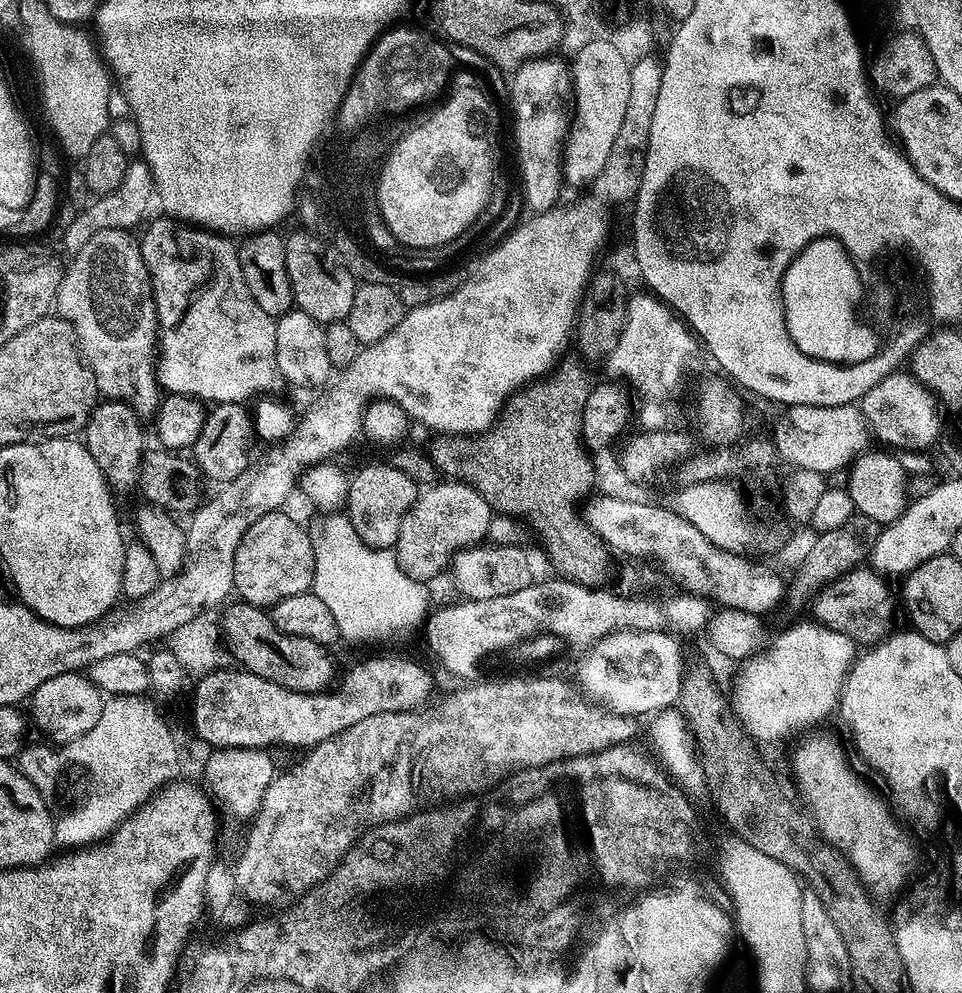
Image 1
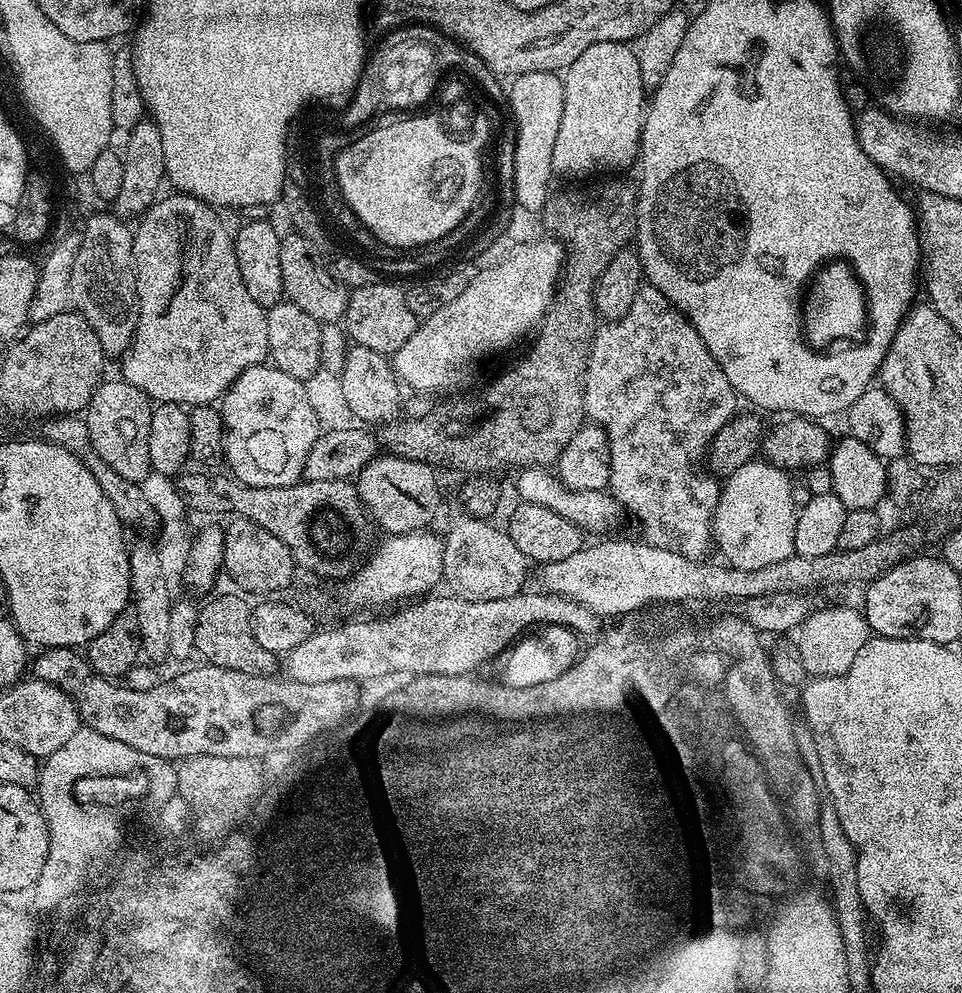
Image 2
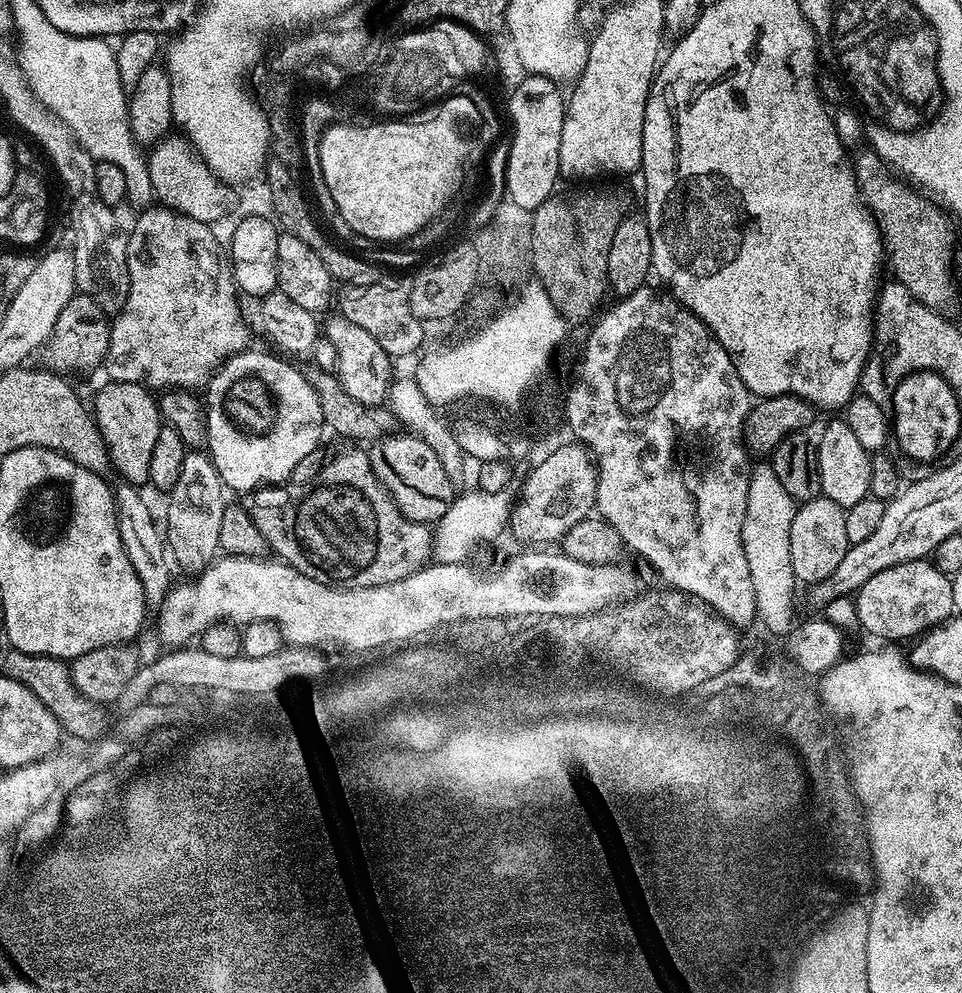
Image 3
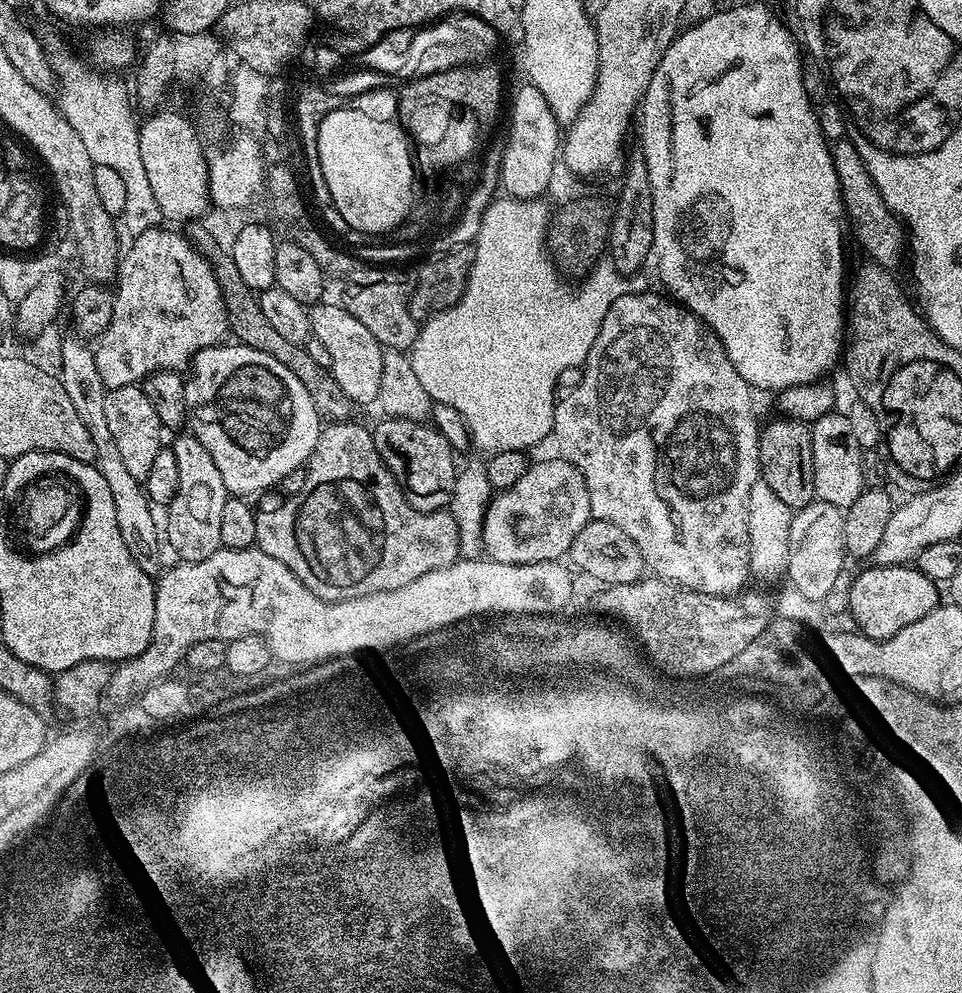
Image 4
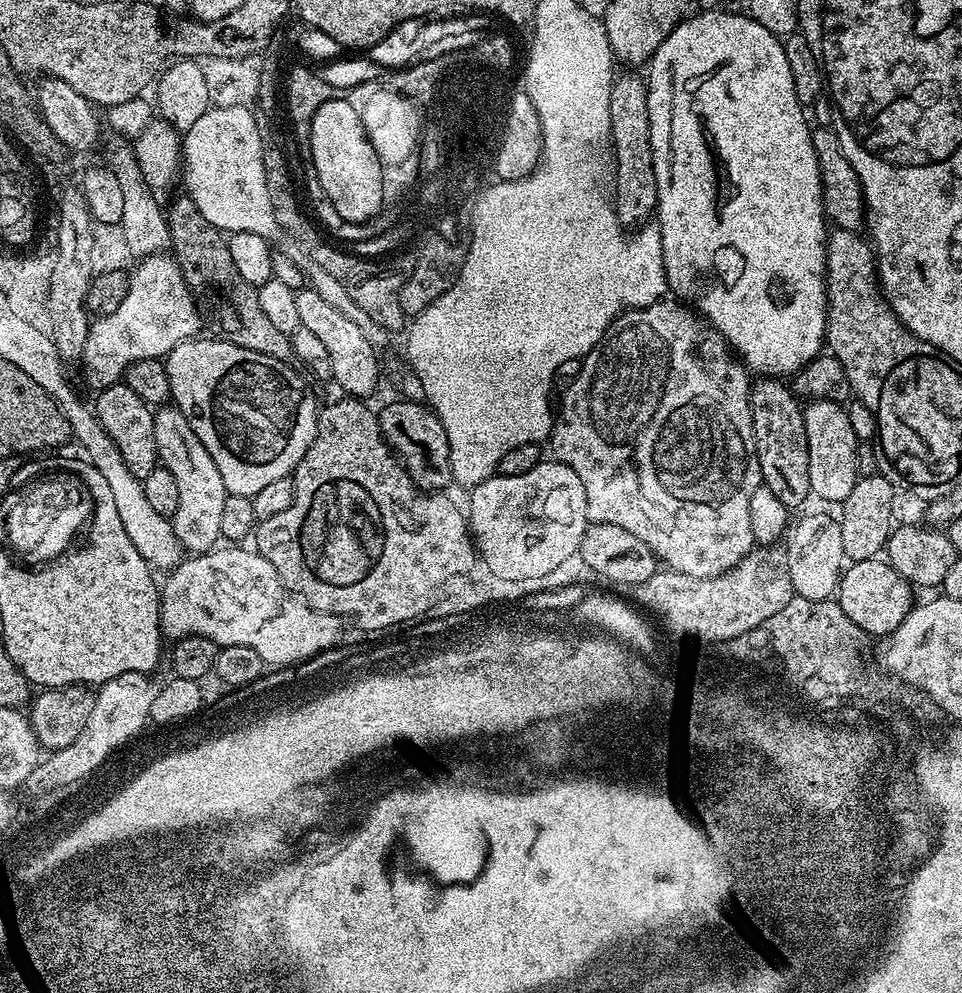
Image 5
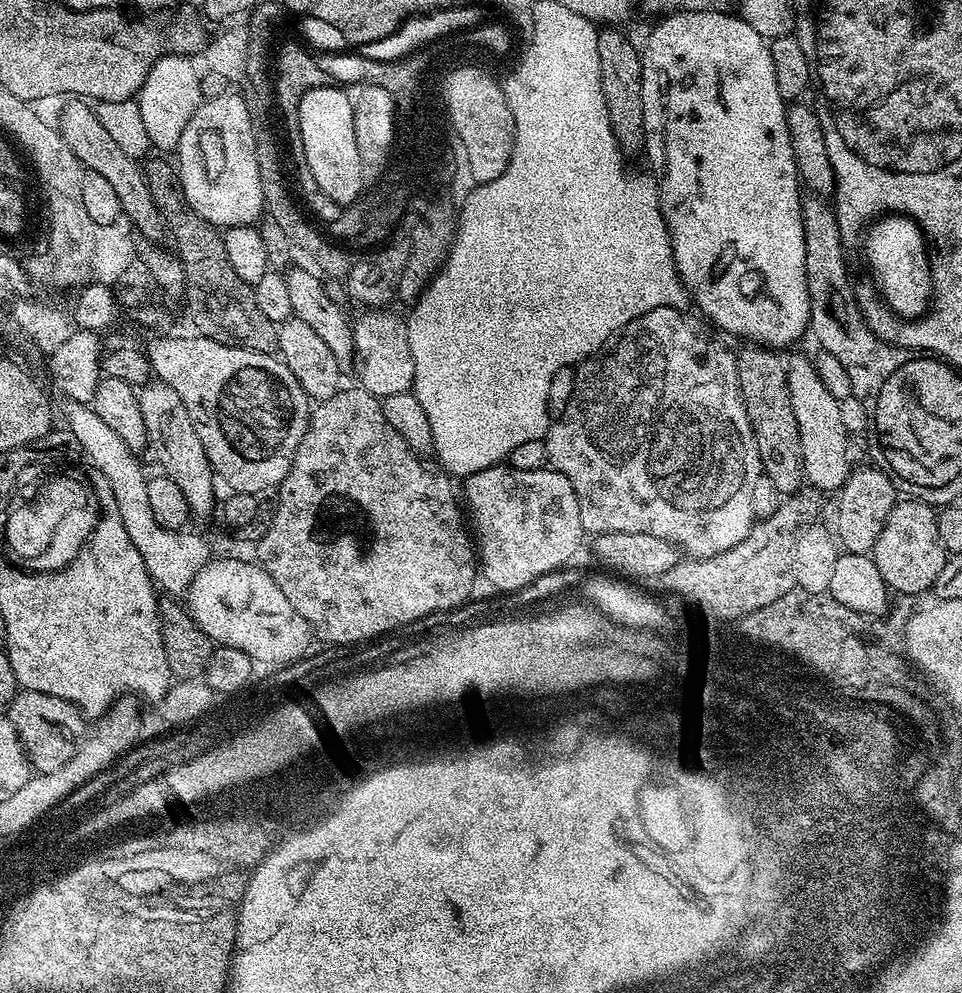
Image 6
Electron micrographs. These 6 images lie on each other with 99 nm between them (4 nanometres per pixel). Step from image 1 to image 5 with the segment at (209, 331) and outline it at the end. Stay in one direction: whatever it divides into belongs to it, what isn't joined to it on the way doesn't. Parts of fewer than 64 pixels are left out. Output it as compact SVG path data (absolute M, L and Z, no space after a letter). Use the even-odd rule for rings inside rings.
M149 254L139 261L136 269L131 269L128 277L126 298L122 298L122 306L114 310L114 314L97 316L89 323L82 367L88 380L96 384L97 389L108 388L123 377L124 372L139 360L159 360L185 340L193 339L200 328L202 313L192 297L188 283L180 263L172 254Z

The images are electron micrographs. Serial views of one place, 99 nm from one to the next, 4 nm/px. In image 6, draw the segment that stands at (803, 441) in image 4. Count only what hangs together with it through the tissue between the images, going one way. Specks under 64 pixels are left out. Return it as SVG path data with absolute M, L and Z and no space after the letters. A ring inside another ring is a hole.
M744 346L736 357L738 382L743 394L747 417L754 430L755 445L758 446L761 469L770 478L781 495L797 493L803 485L801 434L794 415L793 400L788 384L788 366L779 351L763 346Z

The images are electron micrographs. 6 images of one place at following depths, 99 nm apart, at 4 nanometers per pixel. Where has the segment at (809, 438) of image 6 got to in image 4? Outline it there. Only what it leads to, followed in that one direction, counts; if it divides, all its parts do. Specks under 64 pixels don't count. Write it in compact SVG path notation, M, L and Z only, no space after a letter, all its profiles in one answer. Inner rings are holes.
M843 411L827 412L825 416L812 422L810 429L815 499L830 502L830 506L838 506L841 510L845 510L866 488L863 474L864 452L850 431L850 422Z

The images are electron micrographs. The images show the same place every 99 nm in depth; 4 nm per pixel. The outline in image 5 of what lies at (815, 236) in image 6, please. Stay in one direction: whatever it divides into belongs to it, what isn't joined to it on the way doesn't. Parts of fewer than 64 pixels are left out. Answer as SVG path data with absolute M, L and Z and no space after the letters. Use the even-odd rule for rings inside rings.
M833 227L826 236L824 249L824 275L828 285L828 327L826 348L842 362L846 370L849 389L873 412L878 410L878 392L884 372L890 370L892 358L902 358L904 350L910 350L914 358L914 338L897 309L889 304L882 291L881 281L876 280L874 248L863 240L863 235L845 228Z

